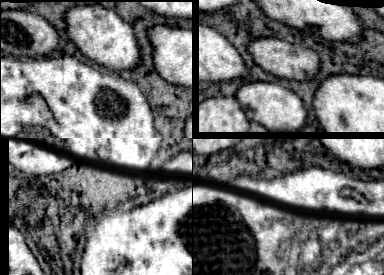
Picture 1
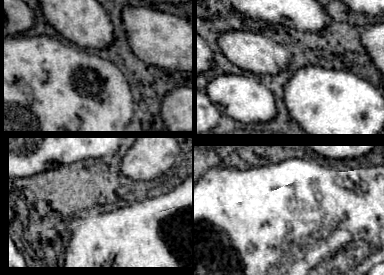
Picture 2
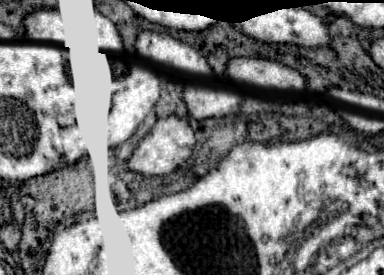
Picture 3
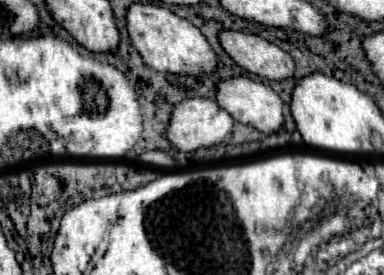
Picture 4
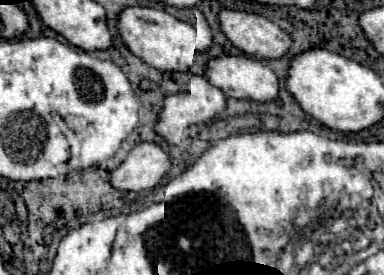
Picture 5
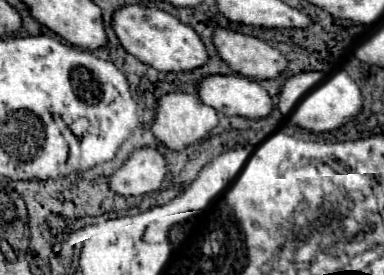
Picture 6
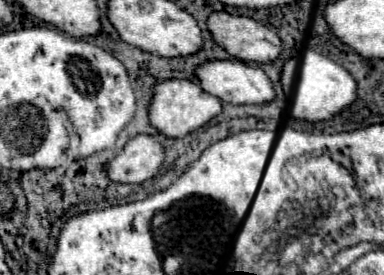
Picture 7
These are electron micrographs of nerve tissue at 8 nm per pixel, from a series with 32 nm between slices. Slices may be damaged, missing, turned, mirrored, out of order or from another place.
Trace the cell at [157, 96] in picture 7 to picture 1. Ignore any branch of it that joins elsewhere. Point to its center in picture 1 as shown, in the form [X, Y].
[218, 120]

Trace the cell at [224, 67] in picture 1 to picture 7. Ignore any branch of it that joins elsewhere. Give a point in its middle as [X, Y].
[146, 20]

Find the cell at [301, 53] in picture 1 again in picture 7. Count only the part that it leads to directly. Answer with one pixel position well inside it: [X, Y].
[246, 39]

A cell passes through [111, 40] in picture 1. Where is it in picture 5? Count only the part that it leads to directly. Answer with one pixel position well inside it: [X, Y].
[72, 14]

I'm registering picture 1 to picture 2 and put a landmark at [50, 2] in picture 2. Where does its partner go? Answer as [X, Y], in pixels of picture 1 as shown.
[70, 20]

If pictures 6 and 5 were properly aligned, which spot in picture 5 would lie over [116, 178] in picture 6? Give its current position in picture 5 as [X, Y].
[113, 174]

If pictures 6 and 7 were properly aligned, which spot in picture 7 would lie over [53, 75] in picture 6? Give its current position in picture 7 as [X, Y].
[53, 67]

